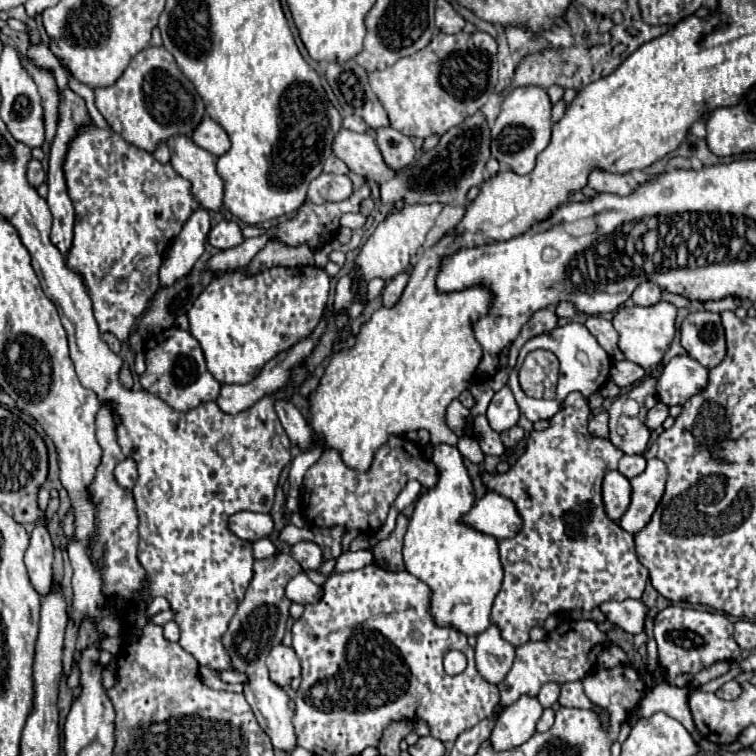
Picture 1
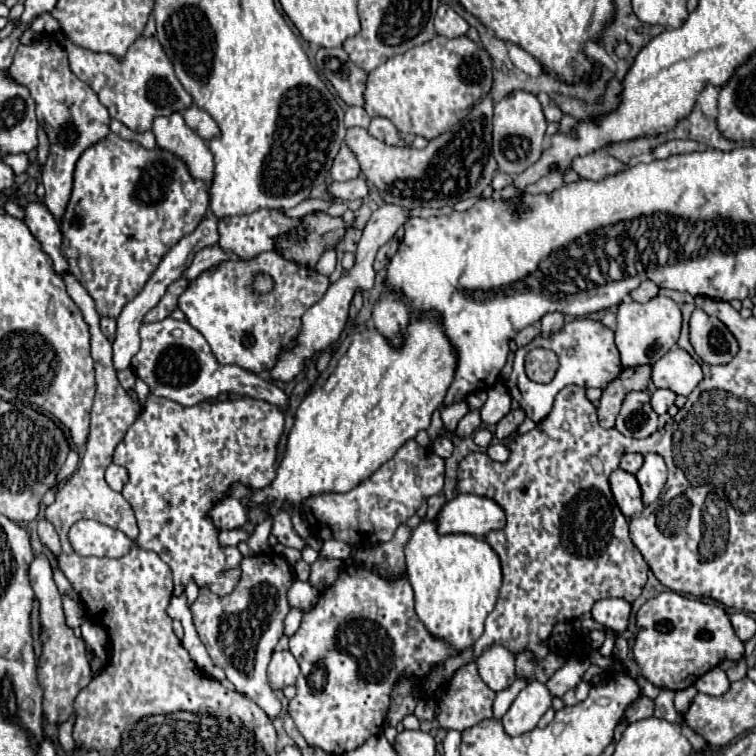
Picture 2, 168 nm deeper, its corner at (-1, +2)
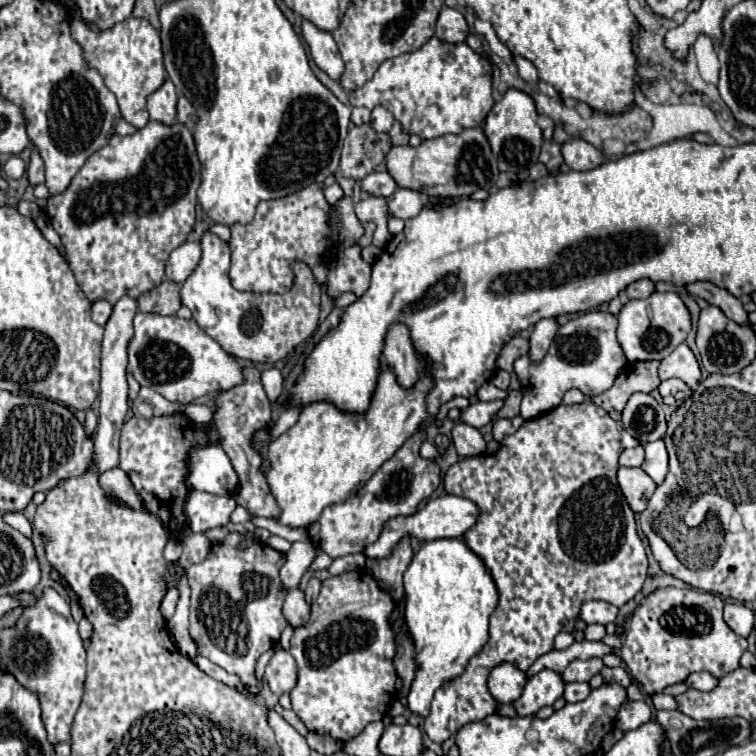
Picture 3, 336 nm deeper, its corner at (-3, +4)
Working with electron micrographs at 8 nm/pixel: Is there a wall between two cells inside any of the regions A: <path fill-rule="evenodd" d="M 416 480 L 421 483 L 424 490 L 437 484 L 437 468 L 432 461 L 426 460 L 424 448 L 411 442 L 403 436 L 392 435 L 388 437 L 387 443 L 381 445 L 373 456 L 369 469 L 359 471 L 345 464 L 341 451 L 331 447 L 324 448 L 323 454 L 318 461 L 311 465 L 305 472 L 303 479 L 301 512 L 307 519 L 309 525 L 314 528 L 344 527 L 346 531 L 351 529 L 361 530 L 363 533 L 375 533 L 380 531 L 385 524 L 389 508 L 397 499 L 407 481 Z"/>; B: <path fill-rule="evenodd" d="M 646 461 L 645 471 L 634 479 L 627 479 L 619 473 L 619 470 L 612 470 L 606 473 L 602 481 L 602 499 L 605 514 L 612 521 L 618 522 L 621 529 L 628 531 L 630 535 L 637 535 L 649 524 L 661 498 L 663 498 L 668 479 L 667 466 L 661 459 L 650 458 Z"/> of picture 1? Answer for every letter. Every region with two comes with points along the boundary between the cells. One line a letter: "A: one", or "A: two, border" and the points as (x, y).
A: one
B: two, border (630, 479), (631, 493), (628, 507), (617, 521)

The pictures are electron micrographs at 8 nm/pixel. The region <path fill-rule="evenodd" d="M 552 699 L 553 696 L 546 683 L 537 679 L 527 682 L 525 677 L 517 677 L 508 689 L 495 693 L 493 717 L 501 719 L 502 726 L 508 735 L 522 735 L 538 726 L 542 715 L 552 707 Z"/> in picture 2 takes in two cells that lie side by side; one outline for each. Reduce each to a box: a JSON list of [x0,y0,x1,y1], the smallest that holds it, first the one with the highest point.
[[493,677,527,719],[502,679,553,736]]

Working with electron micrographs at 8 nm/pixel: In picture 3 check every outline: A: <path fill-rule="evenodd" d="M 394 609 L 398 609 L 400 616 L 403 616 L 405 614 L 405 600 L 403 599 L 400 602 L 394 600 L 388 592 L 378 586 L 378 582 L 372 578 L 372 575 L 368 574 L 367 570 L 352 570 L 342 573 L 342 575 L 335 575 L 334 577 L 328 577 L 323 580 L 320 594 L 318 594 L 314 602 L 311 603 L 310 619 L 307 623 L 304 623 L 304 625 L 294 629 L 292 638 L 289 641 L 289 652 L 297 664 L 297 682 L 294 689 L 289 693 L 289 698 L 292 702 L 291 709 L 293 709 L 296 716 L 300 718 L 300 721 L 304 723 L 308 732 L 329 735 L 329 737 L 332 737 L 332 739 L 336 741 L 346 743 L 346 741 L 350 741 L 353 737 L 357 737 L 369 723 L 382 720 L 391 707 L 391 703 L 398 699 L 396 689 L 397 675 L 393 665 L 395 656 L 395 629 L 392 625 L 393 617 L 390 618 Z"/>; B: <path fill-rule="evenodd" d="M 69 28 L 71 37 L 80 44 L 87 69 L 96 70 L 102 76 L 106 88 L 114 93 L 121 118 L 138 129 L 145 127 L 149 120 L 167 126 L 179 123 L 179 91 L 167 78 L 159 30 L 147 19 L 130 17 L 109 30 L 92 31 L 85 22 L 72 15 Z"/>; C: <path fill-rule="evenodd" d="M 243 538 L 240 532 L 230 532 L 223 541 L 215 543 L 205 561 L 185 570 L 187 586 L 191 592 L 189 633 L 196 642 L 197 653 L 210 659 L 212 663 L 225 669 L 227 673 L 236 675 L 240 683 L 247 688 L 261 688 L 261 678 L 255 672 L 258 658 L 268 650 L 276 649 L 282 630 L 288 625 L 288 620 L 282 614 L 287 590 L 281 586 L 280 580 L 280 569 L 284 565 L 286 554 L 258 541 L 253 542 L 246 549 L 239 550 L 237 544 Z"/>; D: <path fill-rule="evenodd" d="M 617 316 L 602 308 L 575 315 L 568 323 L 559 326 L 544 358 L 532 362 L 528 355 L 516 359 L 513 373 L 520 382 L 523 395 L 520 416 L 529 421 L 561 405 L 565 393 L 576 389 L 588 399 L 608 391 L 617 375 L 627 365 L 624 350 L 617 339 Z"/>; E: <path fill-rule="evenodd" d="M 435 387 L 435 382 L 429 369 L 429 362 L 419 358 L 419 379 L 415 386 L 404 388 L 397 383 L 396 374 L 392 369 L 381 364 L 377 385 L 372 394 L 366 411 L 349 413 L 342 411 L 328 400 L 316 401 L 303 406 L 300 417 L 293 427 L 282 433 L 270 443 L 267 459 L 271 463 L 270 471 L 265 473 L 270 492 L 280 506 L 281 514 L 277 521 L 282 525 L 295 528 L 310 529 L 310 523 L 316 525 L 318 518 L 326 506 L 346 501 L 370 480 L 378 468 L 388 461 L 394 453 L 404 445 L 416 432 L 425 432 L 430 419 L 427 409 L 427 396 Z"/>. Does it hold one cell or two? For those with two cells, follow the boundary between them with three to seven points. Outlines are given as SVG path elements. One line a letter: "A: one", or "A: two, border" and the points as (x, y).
A: one
B: two, border (167, 78), (146, 100), (148, 120)
C: one
D: one
E: one

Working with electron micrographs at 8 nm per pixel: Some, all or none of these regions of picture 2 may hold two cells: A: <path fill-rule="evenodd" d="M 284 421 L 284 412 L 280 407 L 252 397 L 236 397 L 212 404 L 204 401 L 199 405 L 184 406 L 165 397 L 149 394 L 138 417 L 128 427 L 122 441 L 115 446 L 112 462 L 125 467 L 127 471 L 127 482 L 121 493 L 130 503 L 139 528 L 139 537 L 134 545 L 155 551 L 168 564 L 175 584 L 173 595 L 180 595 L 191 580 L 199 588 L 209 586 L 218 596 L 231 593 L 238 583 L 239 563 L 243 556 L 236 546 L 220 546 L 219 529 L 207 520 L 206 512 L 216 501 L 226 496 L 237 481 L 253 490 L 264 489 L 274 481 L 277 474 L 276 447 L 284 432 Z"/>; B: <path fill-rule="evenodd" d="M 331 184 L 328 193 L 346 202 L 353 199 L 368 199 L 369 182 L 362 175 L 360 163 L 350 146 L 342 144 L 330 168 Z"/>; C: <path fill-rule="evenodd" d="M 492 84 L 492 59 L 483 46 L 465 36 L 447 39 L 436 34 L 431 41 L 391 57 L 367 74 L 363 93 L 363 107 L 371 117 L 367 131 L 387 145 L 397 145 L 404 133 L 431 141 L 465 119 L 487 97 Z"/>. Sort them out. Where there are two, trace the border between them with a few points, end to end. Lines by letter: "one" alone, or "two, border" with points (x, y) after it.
A: one
B: two, border (361, 175), (348, 180), (332, 181)
C: two, border (371, 118), (379, 115), (385, 116), (396, 127), (400, 135)

